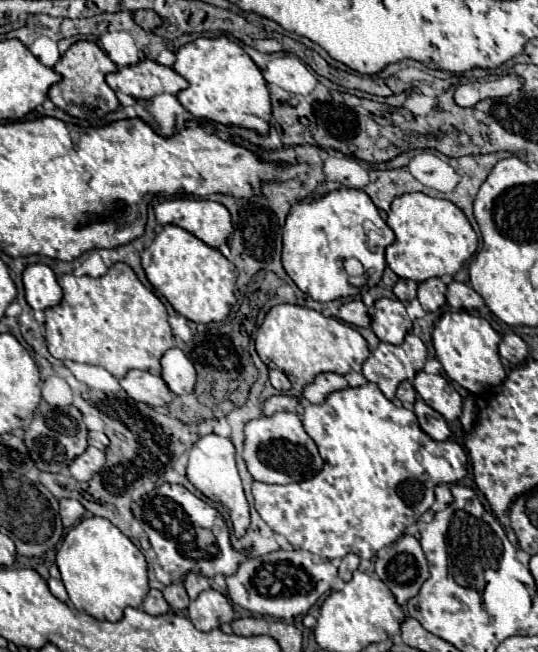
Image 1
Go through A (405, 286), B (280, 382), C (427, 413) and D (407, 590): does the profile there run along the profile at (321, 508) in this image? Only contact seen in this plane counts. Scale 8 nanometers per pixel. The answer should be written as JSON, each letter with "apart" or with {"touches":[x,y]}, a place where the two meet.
{"A":"apart","B":"apart","C":{"touches":[423,429]},"D":{"touches":[388,545]}}

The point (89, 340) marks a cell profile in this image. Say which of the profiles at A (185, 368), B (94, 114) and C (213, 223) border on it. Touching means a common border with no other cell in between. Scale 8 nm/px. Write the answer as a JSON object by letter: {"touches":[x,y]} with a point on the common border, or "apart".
{"A":{"touches":[161,358]},"B":"apart","C":"apart"}

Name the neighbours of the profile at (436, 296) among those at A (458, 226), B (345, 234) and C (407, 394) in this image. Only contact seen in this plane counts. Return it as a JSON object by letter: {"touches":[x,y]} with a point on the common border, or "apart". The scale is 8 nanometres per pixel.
{"A":{"touches":[429,279]},"B":"apart","C":"apart"}

